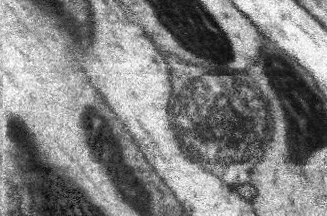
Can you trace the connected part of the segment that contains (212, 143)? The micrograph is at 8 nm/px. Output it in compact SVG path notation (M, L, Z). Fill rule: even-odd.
M172 56L165 60L170 65L173 83L170 114L184 153L222 177L228 185L250 183L252 173L248 171L262 161L274 135L270 109L266 107L266 97L256 87L256 81L240 71L196 67Z

